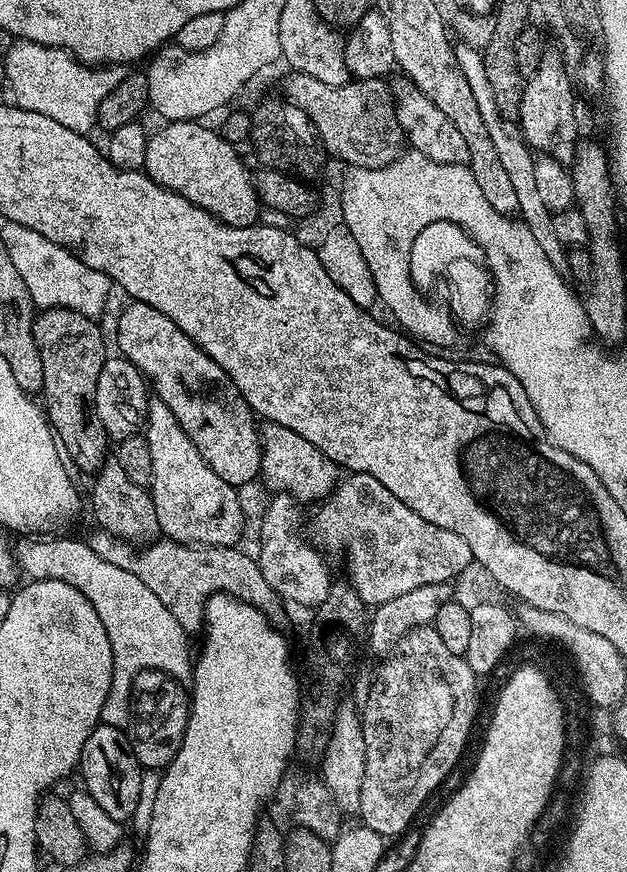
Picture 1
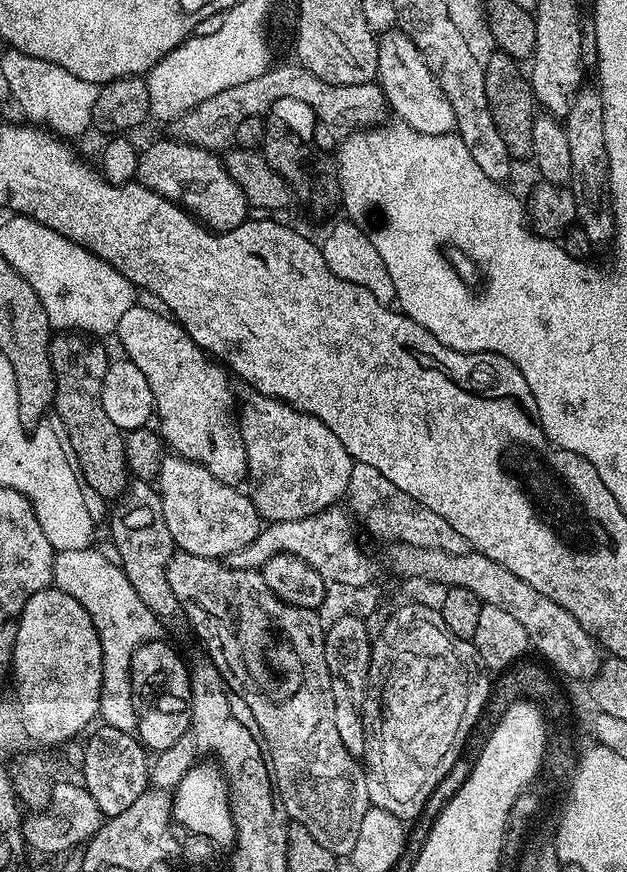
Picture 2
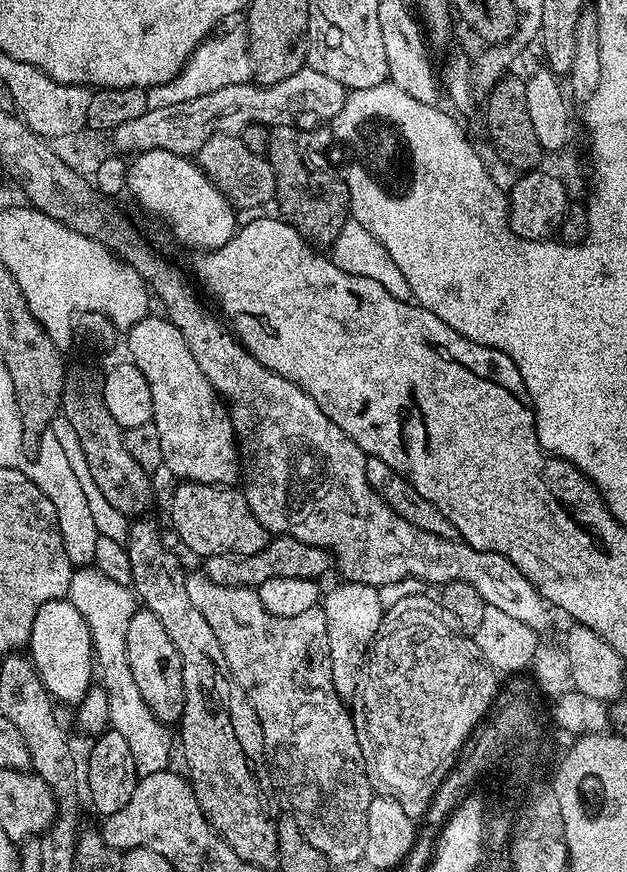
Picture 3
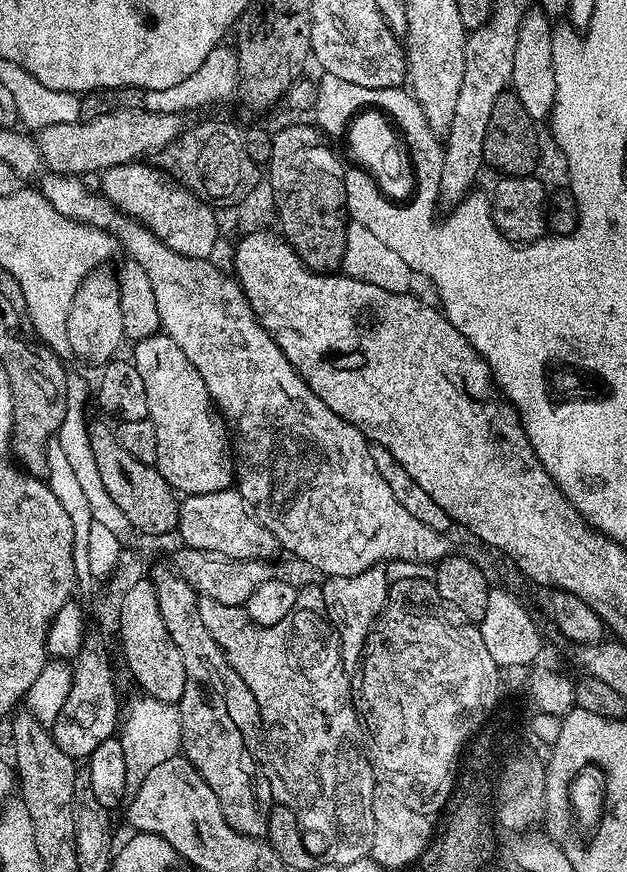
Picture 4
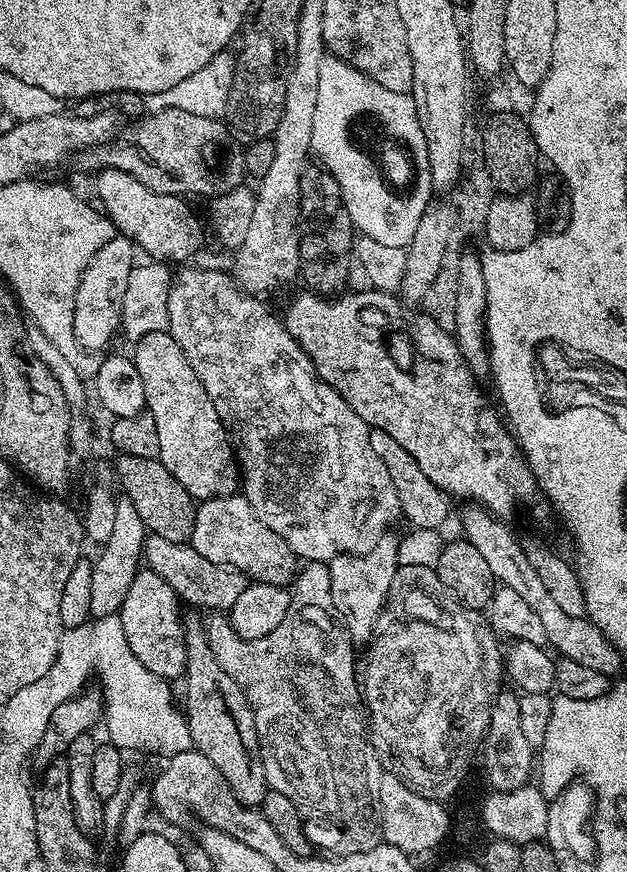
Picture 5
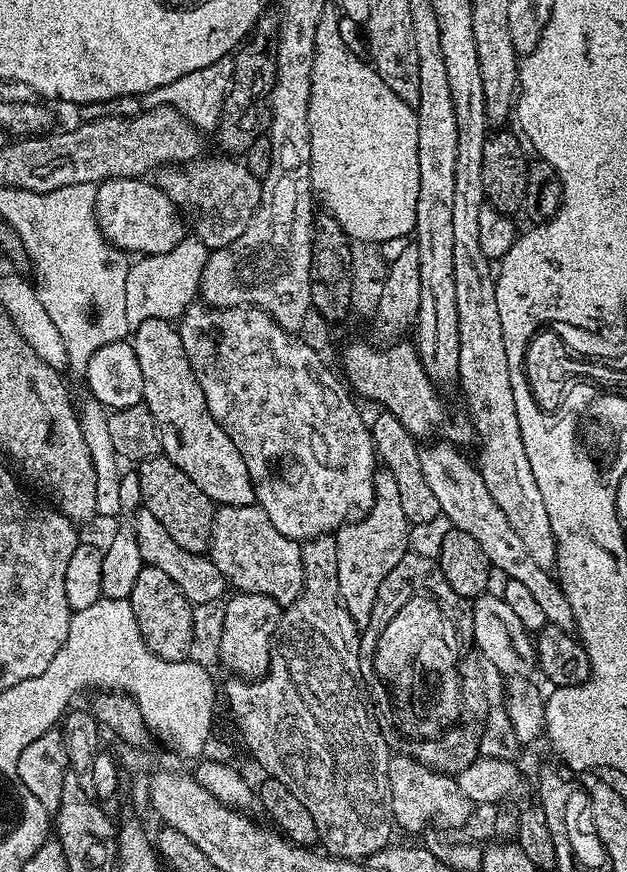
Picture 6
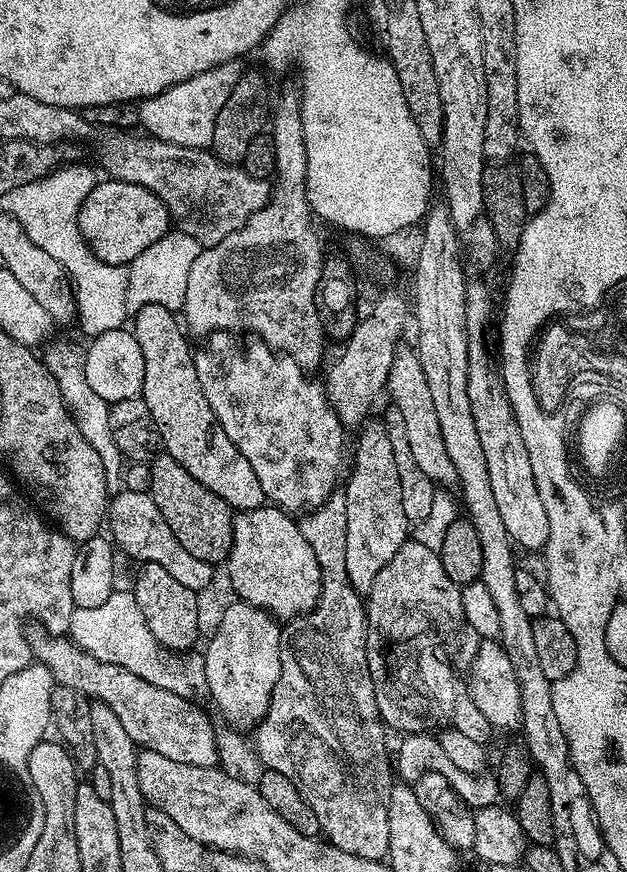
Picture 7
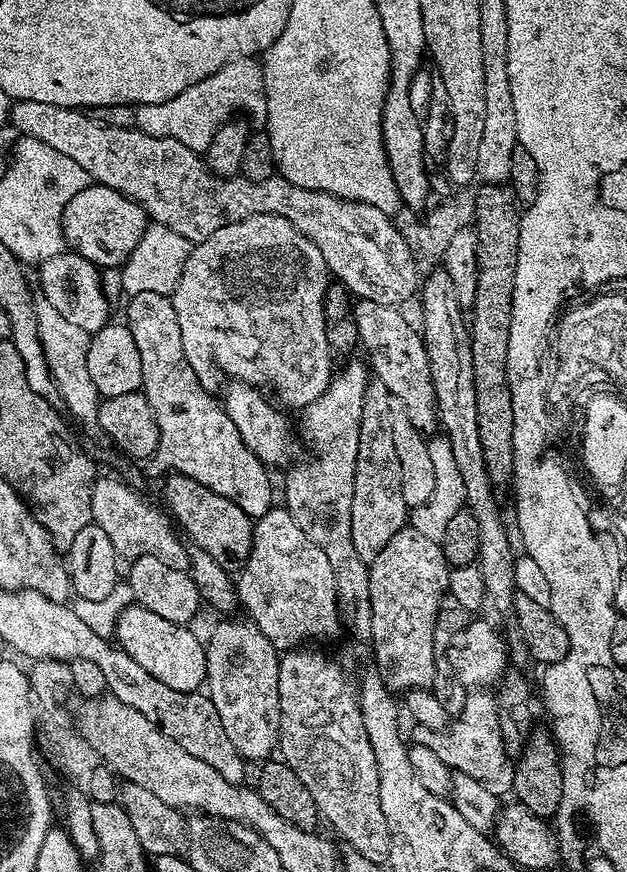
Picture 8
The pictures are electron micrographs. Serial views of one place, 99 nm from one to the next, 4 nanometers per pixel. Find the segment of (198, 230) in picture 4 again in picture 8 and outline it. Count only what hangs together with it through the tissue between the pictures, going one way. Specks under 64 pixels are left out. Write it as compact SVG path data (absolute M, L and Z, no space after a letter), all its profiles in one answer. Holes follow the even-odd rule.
M95 182L74 195L66 204L61 220L65 245L101 270L116 270L123 266L149 223L138 202L118 194L118 190L110 190L110 186Z

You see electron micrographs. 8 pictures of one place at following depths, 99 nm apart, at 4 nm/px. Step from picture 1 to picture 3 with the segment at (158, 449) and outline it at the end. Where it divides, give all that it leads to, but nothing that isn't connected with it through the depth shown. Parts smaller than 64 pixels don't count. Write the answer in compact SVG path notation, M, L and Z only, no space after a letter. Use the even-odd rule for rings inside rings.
M180 482L172 492L172 524L180 540L200 558L214 554L258 554L268 544L270 534L250 510L243 491L232 486Z

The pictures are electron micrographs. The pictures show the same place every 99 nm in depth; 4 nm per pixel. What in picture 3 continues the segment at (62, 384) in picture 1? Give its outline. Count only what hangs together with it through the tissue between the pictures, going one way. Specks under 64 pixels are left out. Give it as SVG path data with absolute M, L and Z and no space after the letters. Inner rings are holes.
M76 364L67 369L64 374L64 389L60 395L60 407L62 413L70 420L70 424L74 426L74 431L78 434L79 445L86 456L86 463L90 468L90 475L94 478L95 486L98 490L102 490L103 497L110 502L114 509L121 511L122 514L129 518L140 518L145 515L144 512L152 504L152 484L149 473L142 470L142 466L138 466L138 462L134 462L134 458L130 458L129 452L126 451L124 445L124 429L118 426L118 422L114 422L114 417L110 415L110 410L106 410L106 398L104 397L104 377L98 371L87 368L84 364Z

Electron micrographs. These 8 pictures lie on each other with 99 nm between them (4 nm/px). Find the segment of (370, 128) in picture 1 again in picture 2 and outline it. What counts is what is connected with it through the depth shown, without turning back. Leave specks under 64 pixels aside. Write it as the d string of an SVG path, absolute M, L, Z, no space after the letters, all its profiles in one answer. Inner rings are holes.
M299 63L280 64L269 67L267 72L258 74L258 78L250 78L250 82L242 82L242 86L230 86L230 90L222 90L222 94L214 94L214 98L206 98L186 114L171 121L167 125L167 135L184 144L193 144L209 150L224 150L233 143L232 135L238 130L242 118L264 116L279 100L297 100L305 104L316 115L316 120L328 132L341 132L341 137L353 134L369 127L385 123L390 109L379 83L371 84L331 84L318 78L310 70L300 67Z

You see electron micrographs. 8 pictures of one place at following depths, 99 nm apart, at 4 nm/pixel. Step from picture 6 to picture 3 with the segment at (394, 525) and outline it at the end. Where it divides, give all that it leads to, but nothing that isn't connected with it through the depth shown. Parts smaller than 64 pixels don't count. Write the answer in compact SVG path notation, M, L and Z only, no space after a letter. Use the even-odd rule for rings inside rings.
M340 582L337 588L332 588L323 593L322 607L326 614L326 638L330 646L330 674L334 678L334 690L340 699L345 702L355 701L360 691L364 666L372 640L376 637L378 626L382 622L385 608L379 601L379 588L369 584L354 584L351 582Z

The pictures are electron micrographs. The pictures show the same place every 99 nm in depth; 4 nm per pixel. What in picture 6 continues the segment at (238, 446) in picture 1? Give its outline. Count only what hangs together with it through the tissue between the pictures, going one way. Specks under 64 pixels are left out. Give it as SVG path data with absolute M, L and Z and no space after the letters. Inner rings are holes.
M146 318L146 322L135 325L134 335L131 337L130 343L134 354L138 354L138 366L142 366L143 403L147 404L148 409L154 414L154 422L158 422L158 434L160 435L160 446L163 455L168 456L170 462L174 462L174 466L178 466L178 470L182 470L182 474L187 474L197 484L198 490L202 490L202 494L206 494L212 500L213 504L217 506L250 506L256 503L250 470L246 470L246 462L242 462L242 454L238 454L238 446L234 446L234 442L230 442L226 430L222 430L222 426L218 426L218 422L212 417L210 410L206 406L206 394L202 394L202 386L198 386L198 378L190 366L190 358L186 358L186 350L182 350L182 338L180 337L179 327L170 320Z

